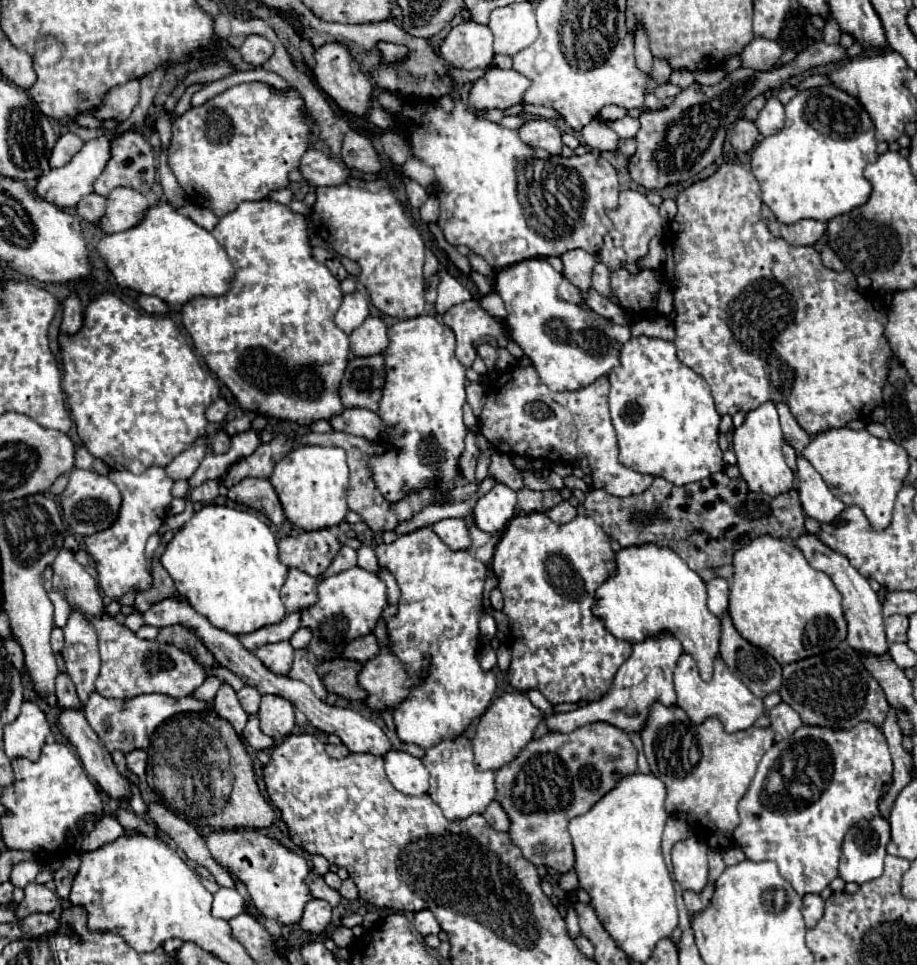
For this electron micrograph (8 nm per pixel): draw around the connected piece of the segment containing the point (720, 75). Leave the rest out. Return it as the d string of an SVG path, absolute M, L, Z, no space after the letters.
M718 69L718 71L694 71L694 77L702 85L716 85L724 79L724 71L722 69Z

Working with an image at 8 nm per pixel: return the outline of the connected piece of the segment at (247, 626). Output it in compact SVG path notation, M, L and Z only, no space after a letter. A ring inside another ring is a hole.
M202 507L168 543L160 561L192 609L222 631L244 635L286 617L280 589L288 577L288 567L278 559L272 531L252 511Z

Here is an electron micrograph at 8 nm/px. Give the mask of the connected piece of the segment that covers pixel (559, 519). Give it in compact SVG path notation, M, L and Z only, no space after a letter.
M562 501L560 505L552 507L548 511L548 515L550 515L550 519L554 519L554 523L568 523L576 517L576 507L570 501Z

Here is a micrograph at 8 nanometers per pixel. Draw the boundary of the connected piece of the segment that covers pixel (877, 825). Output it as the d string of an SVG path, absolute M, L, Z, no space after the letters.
M884 817L862 819L844 837L840 857L840 877L844 881L866 883L884 871L886 847L890 843L890 825Z

